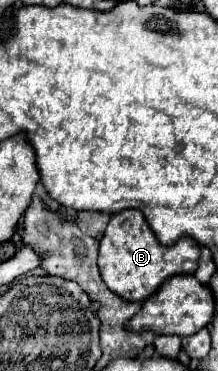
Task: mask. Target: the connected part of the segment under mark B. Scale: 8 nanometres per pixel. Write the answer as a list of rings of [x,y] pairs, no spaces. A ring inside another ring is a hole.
[[[124,209],[112,215],[104,237],[100,241],[98,267],[104,283],[120,295],[124,301],[144,301],[148,299],[164,279],[178,273],[194,273],[198,267],[200,245],[192,237],[180,237],[174,245],[158,243],[154,231],[146,223],[142,211]]]

